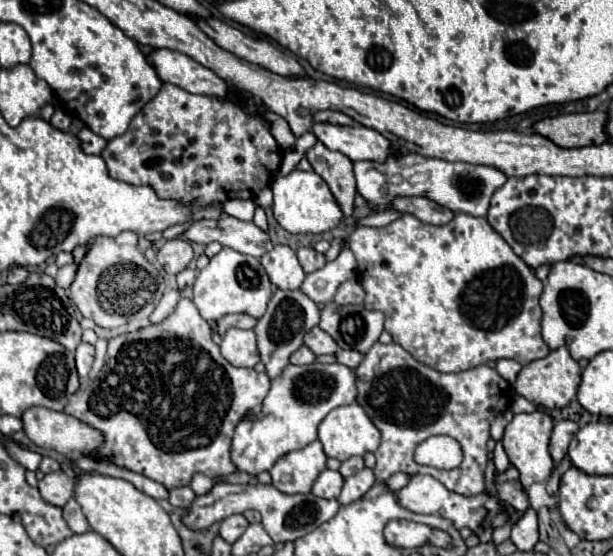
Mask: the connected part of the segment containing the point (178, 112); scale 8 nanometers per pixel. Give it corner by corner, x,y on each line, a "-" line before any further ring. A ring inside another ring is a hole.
164,83
160,93
134,115
130,129
124,135
110,139
100,153
110,177
130,185
150,185
158,197
180,201
192,209
226,203
230,199
254,199
278,173
282,155
284,149
278,147
270,129
266,129
262,121
246,115
232,101
192,95
170,83

